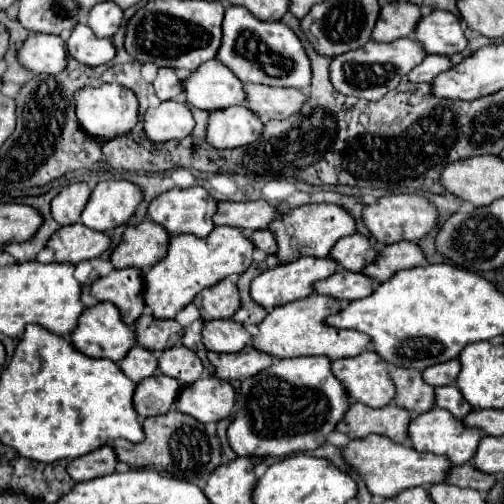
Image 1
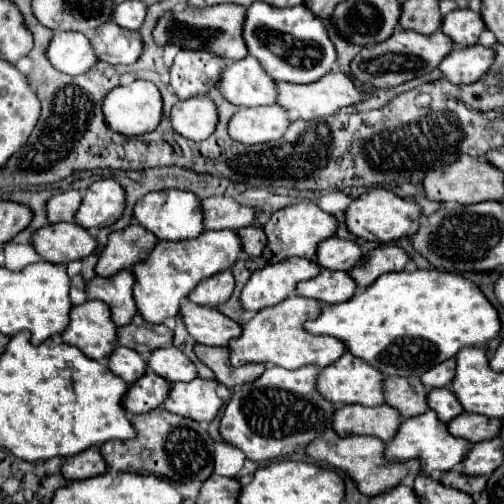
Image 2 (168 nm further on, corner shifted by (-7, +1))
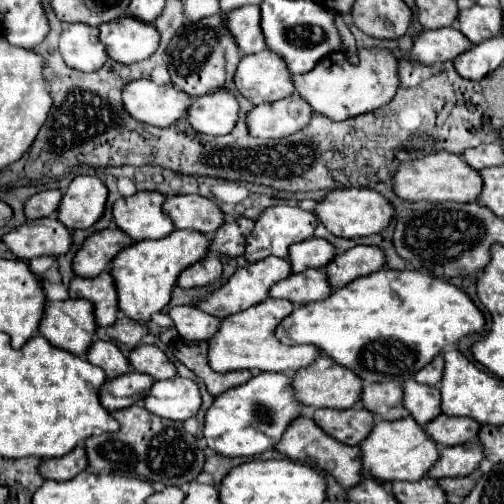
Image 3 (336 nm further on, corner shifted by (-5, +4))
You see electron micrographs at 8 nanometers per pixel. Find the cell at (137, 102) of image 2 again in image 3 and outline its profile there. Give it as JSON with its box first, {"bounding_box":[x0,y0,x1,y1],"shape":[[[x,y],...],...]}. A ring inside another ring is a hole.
{"bounding_box":[123,78,191,128],"shape":[[[147,78],[123,86],[125,112],[143,124],[159,128],[171,126],[175,120],[185,116],[189,104],[191,98],[175,86],[159,86]]]}

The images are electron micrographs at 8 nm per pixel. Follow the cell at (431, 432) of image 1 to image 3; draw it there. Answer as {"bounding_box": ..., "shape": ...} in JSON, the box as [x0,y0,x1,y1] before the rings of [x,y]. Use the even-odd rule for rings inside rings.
{"bounding_box":[359,416,441,482],"shape":[[[411,416],[393,420],[393,422],[377,422],[369,438],[359,444],[363,456],[363,470],[365,474],[377,478],[379,482],[395,482],[395,480],[421,480],[427,476],[429,468],[441,458],[439,446],[435,440],[429,440],[425,428],[417,424]]]}

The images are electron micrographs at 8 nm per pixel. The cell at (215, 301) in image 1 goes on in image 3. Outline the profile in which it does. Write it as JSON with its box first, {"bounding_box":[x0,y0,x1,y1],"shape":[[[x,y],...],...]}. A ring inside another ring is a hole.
{"bounding_box":[177,256,223,288],"shape":[[[207,256],[205,260],[189,266],[177,280],[177,286],[181,288],[197,288],[197,286],[209,286],[221,280],[223,266],[217,256]]]}

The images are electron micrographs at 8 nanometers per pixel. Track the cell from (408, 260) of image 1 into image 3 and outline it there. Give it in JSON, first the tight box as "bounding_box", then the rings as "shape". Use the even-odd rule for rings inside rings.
{"bounding_box":[325,246,385,288],"shape":[[[355,246],[347,250],[345,254],[337,254],[335,260],[331,260],[325,266],[325,272],[329,276],[329,282],[333,288],[343,288],[345,284],[353,282],[355,278],[367,276],[371,272],[377,272],[385,268],[385,252],[377,246]]]}

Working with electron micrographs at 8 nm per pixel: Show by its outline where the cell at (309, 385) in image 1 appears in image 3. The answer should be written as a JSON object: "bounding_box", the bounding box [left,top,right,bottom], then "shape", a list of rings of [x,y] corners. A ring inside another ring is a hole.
{"bounding_box":[205,372,301,456],"shape":[[[261,372],[249,382],[231,388],[215,398],[213,406],[205,414],[205,440],[207,446],[223,456],[257,456],[263,454],[281,442],[281,436],[297,420],[301,410],[301,402],[295,398],[293,378],[281,372]]]}

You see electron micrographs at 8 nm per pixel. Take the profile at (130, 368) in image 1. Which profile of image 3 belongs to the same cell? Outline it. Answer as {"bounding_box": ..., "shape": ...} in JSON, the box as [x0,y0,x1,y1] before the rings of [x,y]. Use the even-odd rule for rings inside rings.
{"bounding_box":[87,340,129,378],"shape":[[[95,340],[95,344],[91,344],[89,352],[87,352],[87,360],[99,368],[105,370],[107,378],[117,378],[125,372],[129,372],[129,360],[121,354],[121,350],[111,344],[111,342],[103,342],[103,340]]]}

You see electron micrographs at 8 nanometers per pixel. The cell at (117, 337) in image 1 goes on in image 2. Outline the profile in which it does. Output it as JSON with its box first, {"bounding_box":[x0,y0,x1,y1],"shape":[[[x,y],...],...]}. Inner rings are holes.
{"bounding_box":[61,301,117,361],"shape":[[[99,301],[73,305],[69,319],[69,325],[61,333],[61,339],[67,345],[79,347],[89,359],[95,361],[111,355],[117,343],[117,335],[107,305]]]}

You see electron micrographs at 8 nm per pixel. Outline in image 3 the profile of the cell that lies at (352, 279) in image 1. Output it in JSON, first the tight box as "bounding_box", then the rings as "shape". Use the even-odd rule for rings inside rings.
{"bounding_box":[271,268,333,306],"shape":[[[317,268],[291,274],[289,278],[277,282],[271,288],[273,298],[291,300],[295,306],[325,300],[327,296],[331,296],[331,292],[333,292],[333,286],[329,284],[329,278],[325,276],[323,270],[317,270]]]}

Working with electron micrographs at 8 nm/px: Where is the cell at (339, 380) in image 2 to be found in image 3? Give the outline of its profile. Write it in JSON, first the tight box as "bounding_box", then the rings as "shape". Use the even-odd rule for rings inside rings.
{"bounding_box":[293,356,363,408],"shape":[[[317,356],[317,360],[309,368],[301,368],[293,376],[293,388],[297,400],[305,406],[315,408],[353,408],[357,402],[361,402],[363,392],[363,380],[351,372],[351,368],[343,368],[337,362],[333,362],[329,356]]]}

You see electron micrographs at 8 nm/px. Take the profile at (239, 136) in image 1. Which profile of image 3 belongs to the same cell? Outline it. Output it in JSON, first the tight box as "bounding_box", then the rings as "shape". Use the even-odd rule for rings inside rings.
{"bounding_box":[247,94,311,138],"shape":[[[293,94],[289,98],[259,104],[247,112],[247,128],[255,138],[285,138],[301,130],[311,118],[311,108]]]}

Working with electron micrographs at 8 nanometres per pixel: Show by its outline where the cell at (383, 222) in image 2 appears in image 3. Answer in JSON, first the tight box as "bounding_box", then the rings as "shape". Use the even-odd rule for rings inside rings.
{"bounding_box":[315,188,395,238],"shape":[[[341,188],[341,190],[329,192],[321,202],[317,202],[315,214],[331,234],[341,236],[341,238],[357,238],[357,236],[369,236],[369,234],[383,232],[395,216],[395,206],[387,202],[387,198],[381,196],[377,190]]]}

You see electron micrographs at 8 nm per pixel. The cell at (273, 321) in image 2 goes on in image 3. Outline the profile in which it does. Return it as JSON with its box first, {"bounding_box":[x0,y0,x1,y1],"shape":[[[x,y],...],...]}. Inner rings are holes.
{"bounding_box":[209,298,321,374],"shape":[[[267,298],[265,302],[261,302],[261,304],[257,304],[249,310],[227,316],[223,320],[217,336],[213,336],[209,340],[209,364],[211,364],[211,368],[217,370],[217,372],[259,368],[263,372],[293,374],[293,372],[313,364],[317,354],[321,354],[321,350],[317,346],[313,346],[313,344],[289,346],[289,344],[281,344],[275,338],[275,328],[291,312],[293,312],[293,304],[289,300]]]}

